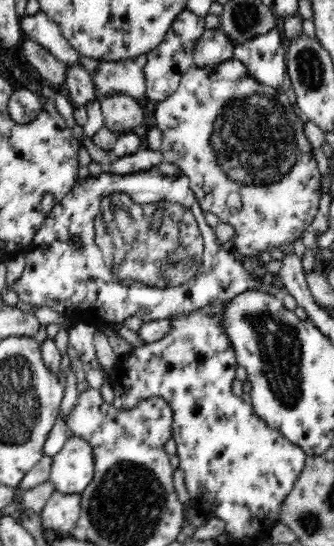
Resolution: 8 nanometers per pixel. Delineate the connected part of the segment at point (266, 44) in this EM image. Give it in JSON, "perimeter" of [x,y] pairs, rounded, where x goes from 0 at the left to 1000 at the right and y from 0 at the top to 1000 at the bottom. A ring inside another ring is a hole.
{"perimeter":[[[829,48],[790,64],[704,81],[698,106],[722,112],[784,156],[838,161],[859,132],[856,79],[841,48]]]}

